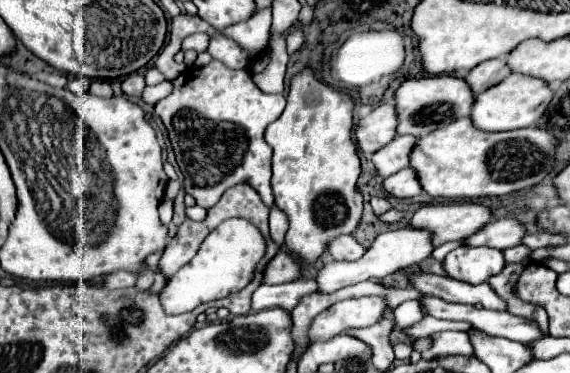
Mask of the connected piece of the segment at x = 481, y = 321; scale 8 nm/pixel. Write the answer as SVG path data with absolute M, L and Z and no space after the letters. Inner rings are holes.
M422 295L420 305L428 311L428 315L432 315L436 319L466 321L472 327L476 327L488 335L506 337L506 339L520 341L520 343L528 343L528 341L544 337L538 331L538 325L534 321L510 315L506 311L490 311L484 307L474 307L474 305L448 303L448 301L432 297L432 295Z

